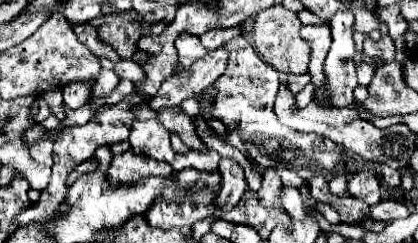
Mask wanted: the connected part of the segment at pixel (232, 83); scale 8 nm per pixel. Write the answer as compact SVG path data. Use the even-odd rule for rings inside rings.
M237 36L225 44L229 52L229 64L225 74L215 82L219 94L213 102L211 116L221 120L227 128L241 124L241 138L245 144L253 146L253 160L267 168L291 168L297 170L303 180L309 180L309 170L329 174L343 156L343 148L333 140L317 134L301 134L291 128L283 128L273 112L275 94L279 88L279 74L267 62L263 62L253 46Z

